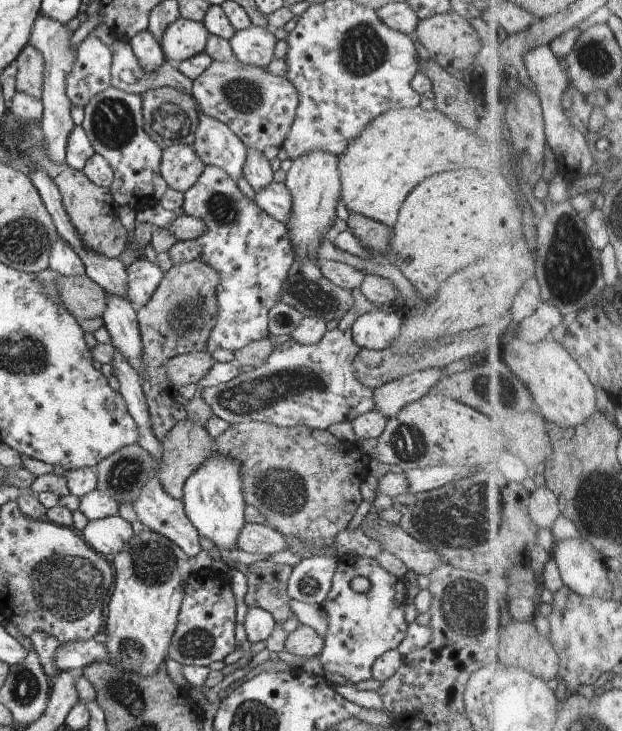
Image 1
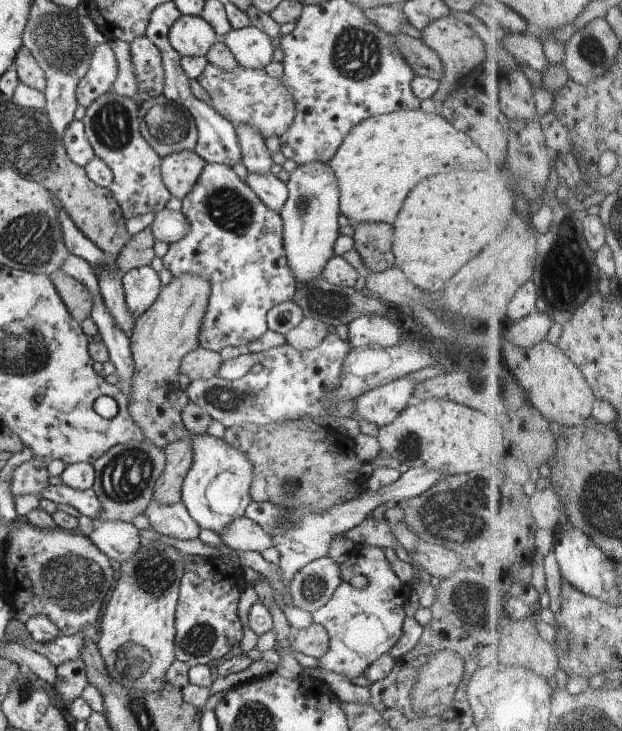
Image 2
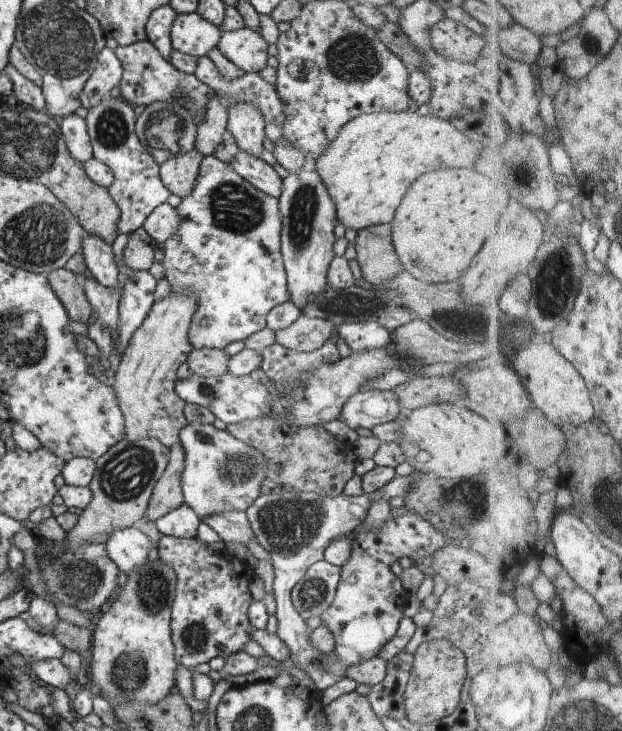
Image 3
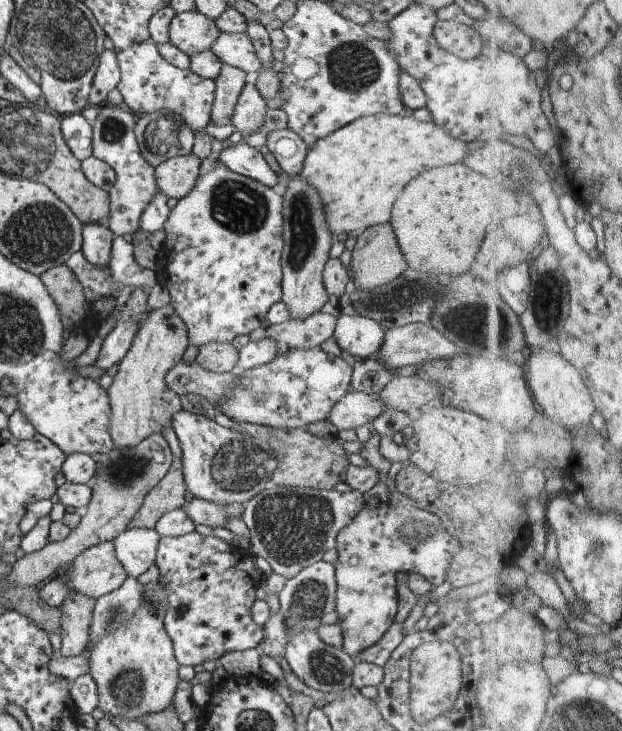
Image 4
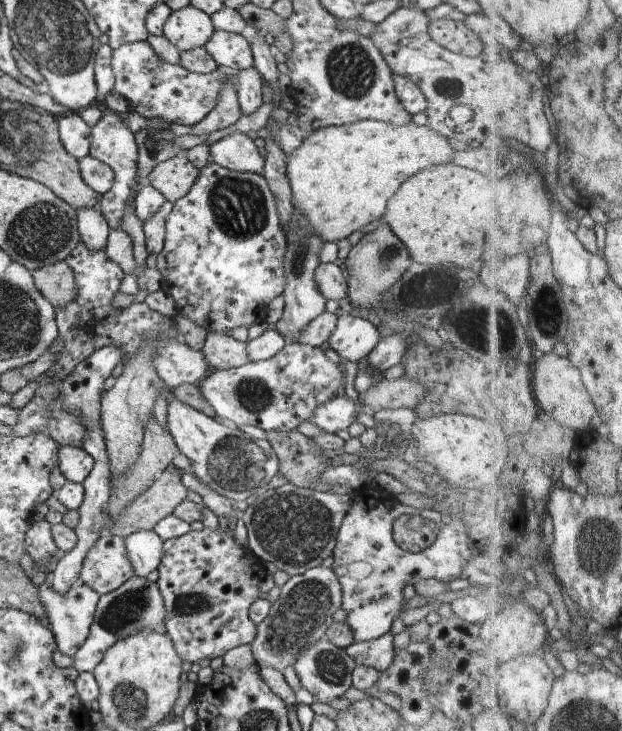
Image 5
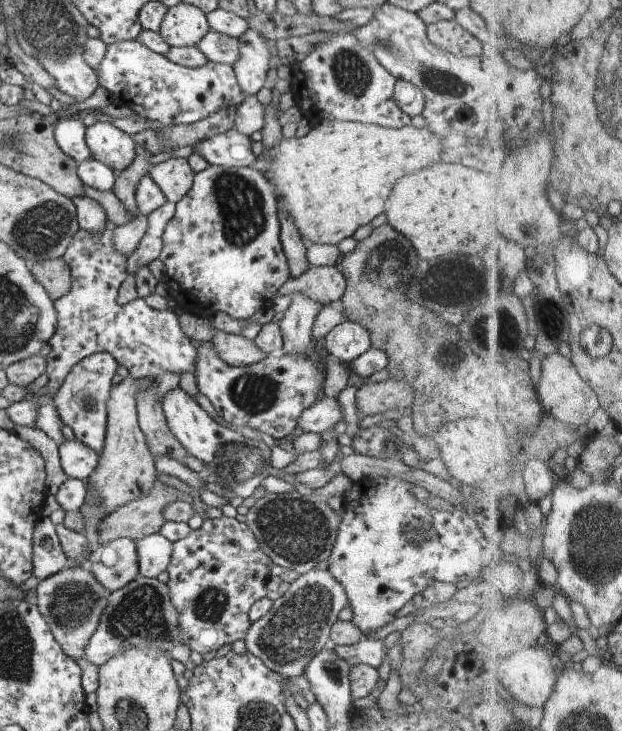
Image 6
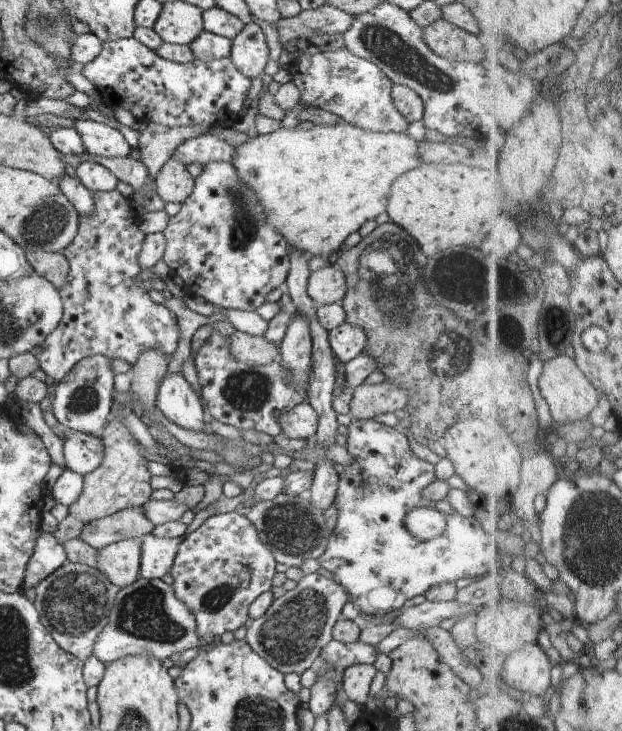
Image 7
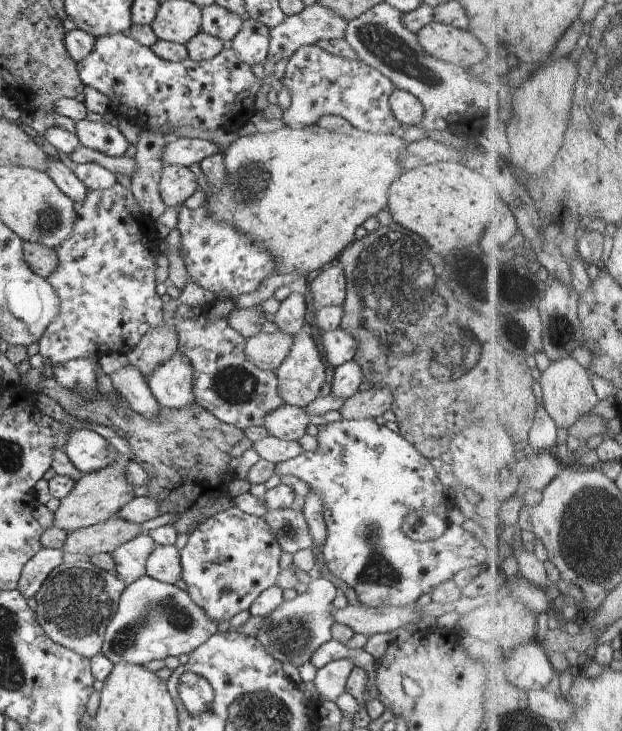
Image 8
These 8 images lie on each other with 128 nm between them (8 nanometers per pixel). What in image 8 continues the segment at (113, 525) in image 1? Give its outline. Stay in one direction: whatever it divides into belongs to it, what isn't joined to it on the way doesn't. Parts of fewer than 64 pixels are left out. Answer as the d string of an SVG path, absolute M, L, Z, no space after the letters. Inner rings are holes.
M157 545L146 561L148 576L163 583L176 584L181 579L180 552L176 545Z

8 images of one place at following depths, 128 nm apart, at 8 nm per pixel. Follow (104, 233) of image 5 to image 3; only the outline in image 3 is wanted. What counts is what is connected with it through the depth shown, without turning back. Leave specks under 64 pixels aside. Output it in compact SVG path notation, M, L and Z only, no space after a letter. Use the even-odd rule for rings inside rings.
M86 234L81 252L85 266L100 285L108 289L118 286L118 263L111 244L100 240L98 236Z

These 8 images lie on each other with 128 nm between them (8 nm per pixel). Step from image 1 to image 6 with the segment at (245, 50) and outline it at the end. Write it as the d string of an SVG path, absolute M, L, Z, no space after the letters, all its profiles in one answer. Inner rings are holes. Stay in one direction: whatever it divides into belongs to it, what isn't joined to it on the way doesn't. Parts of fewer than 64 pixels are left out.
M210 30L197 45L208 61L234 66L240 56L240 40Z

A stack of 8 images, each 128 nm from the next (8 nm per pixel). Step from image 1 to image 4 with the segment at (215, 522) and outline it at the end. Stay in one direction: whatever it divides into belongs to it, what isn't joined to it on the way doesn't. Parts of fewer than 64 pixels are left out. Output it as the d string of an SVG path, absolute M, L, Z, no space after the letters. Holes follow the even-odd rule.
M183 409L174 414L172 424L182 447L183 478L194 499L225 506L247 504L261 494L275 472L277 460L266 440L250 438L236 429L223 428L206 416Z

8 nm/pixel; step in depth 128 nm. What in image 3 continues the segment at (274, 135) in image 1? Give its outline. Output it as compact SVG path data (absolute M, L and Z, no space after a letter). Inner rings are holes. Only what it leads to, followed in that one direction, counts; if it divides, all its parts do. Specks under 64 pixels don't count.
M206 55L198 59L195 76L203 84L210 86L210 88L214 90L216 98L220 101L224 101L229 107L235 104L250 104L250 106L254 106L258 112L262 112L262 118L264 118L265 124L283 124L286 120L284 104L282 104L282 100L280 100L280 96L278 96L276 86L270 84L270 82L266 82L259 73L245 72L245 74L239 78L226 80L226 78L216 69L212 60Z

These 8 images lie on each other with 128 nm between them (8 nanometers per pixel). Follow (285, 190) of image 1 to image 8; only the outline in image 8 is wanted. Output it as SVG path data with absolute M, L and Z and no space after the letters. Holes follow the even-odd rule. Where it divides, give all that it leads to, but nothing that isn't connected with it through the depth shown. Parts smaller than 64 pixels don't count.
M171 137L163 146L161 161L164 166L191 167L198 165L201 160L214 153L218 153L218 148L213 141L189 137Z

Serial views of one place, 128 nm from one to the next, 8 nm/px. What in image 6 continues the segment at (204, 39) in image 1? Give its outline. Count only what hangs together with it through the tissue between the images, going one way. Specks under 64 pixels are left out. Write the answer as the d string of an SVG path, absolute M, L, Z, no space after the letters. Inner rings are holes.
M182 2L168 9L159 34L170 47L197 47L210 32L207 15L196 6Z

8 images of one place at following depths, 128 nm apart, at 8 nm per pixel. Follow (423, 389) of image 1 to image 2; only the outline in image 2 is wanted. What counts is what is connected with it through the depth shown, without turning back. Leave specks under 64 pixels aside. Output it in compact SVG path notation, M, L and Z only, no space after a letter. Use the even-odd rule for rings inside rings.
M402 377L370 390L355 400L354 418L364 419L380 428L392 424L412 402L418 382Z

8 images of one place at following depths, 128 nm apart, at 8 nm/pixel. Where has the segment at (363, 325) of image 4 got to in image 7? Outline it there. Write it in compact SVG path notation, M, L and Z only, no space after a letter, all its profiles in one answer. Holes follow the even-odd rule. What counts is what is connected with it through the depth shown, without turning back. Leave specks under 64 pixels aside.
M347 321L332 328L328 340L336 361L344 365L365 353L368 344L366 332L363 332L360 326L349 324Z

